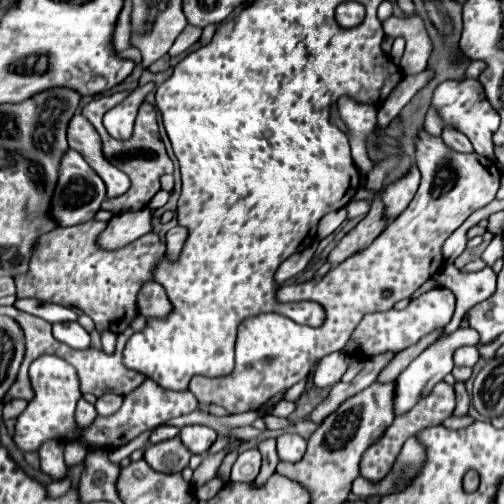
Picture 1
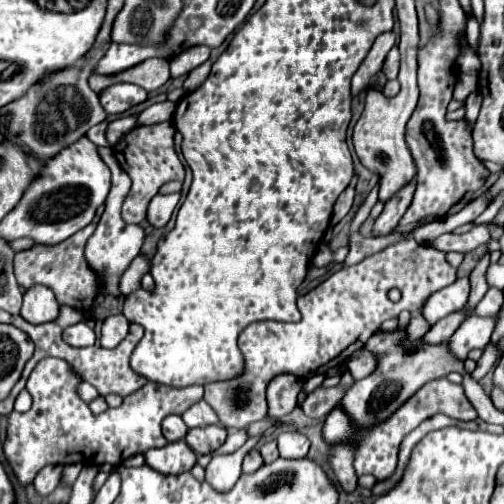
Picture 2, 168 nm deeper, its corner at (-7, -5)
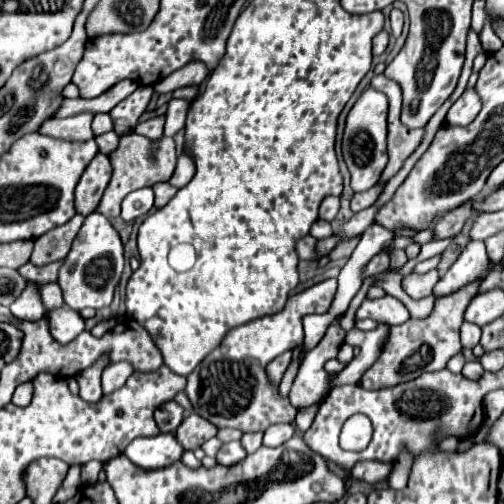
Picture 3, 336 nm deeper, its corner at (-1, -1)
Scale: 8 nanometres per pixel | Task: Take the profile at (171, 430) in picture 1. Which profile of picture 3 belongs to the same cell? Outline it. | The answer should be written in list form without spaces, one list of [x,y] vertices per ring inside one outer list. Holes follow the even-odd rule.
[[[167,401],[165,405],[157,407],[155,411],[155,421],[161,429],[161,433],[173,433],[181,421],[185,417],[185,409],[181,405],[177,405],[175,401]]]

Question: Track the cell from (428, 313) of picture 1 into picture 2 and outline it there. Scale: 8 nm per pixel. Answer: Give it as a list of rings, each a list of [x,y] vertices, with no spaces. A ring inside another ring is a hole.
[[[463,277],[463,279],[457,279],[453,285],[447,285],[439,291],[435,291],[427,305],[425,305],[425,321],[429,323],[429,327],[433,327],[439,319],[463,309],[463,305],[467,303],[467,297],[469,297],[469,279]]]

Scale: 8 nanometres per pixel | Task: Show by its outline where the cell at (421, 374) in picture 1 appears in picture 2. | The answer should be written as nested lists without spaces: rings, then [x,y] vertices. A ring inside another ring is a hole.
[[[471,315],[467,317],[459,329],[449,337],[447,345],[449,345],[449,353],[459,359],[459,361],[465,361],[467,359],[467,353],[471,349],[483,349],[487,343],[489,343],[489,337],[495,329],[495,315],[493,317],[477,317],[477,315]]]

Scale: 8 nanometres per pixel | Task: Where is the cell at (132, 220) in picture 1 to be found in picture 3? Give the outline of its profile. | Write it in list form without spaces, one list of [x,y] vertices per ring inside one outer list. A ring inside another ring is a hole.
[[[91,213],[85,219],[79,235],[73,241],[71,251],[67,253],[59,269],[57,285],[63,291],[65,305],[71,307],[73,311],[81,311],[85,307],[101,309],[111,305],[115,287],[123,273],[123,265],[125,259],[123,259],[123,243],[119,239],[119,233],[113,229],[107,217],[103,217],[101,213]]]

